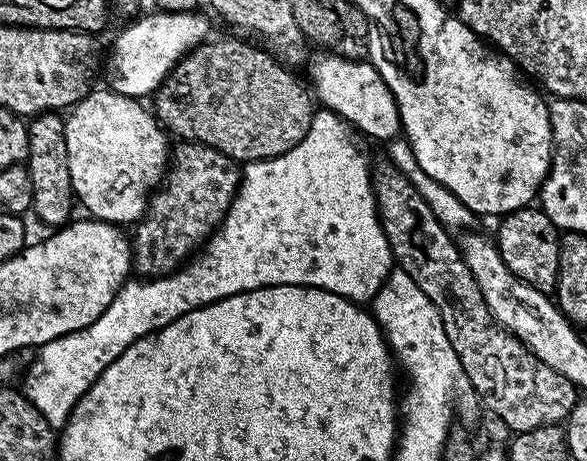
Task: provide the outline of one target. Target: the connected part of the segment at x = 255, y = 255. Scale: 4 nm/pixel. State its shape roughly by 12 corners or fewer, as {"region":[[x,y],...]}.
{"region":[[339,115],[247,164],[170,275],[35,348],[24,396],[62,429],[106,365],[263,287],[361,305],[394,260]]}

